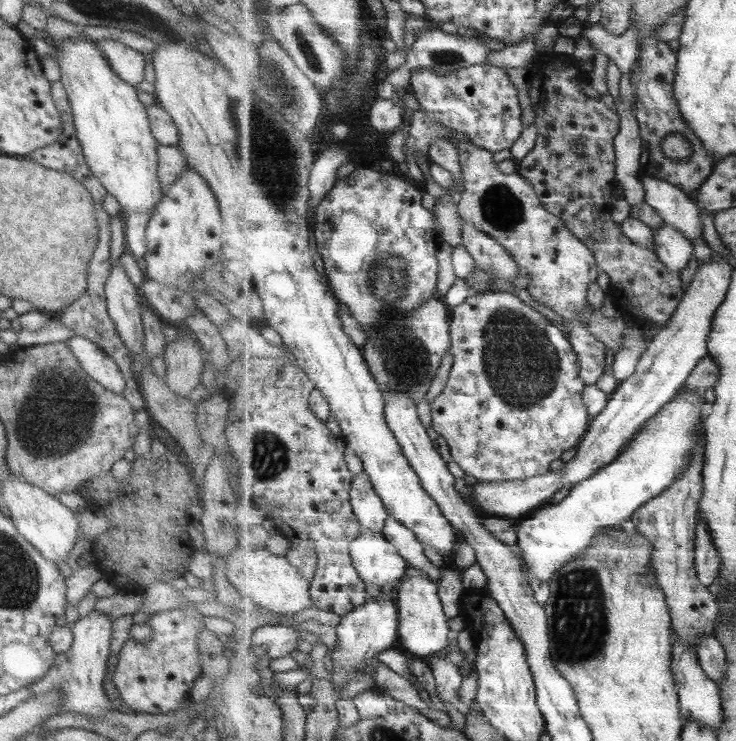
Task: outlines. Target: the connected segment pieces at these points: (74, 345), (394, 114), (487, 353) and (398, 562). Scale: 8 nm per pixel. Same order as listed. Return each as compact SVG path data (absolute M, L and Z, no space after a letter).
M75 335L65 340L64 344L91 379L115 394L122 394L125 383L119 368L96 344Z
M378 97L369 111L369 124L383 135L400 130L403 124L403 105L396 99Z
M511 289L473 294L461 306L455 307L452 311L450 334L452 336L451 351L454 363L450 370L447 385L431 403L431 426L446 441L453 460L458 463L458 466L467 475L471 475L480 481L516 481L547 474L551 471L552 462L561 458L563 452L567 452L571 448L575 449L588 433L588 428L590 427L589 418L591 418L591 415L589 414L588 406L584 403L586 384L580 376L580 358L569 337L567 338L565 333L551 324L541 312L537 312L531 306L527 306L525 302L521 302Z
M364 529L360 537L352 542L352 557L360 577L367 584L376 584L387 590L387 586L395 588L404 578L408 562L399 554L398 548L387 540L383 534Z

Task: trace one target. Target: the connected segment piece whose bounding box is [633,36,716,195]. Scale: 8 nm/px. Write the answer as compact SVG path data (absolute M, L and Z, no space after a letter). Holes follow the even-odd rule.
M648 36L642 42L644 50L633 69L633 84L637 88L638 102L635 114L640 124L640 135L642 136L641 174L654 176L659 180L669 181L678 186L688 195L698 192L700 186L706 182L709 175L716 168L716 160L705 148L704 142L696 135L689 126L680 111L680 102L676 97L676 76L678 71L679 54L657 36ZM679 133L687 137L694 148L694 153L685 160L673 160L669 158L662 149L662 140L665 135Z

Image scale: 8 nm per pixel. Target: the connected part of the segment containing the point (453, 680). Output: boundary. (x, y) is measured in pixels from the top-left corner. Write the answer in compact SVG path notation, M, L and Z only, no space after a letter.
M442 658L431 661L431 670L440 700L457 707L465 718L469 717L471 711L461 704L461 696L459 696L461 682L463 682L463 674L459 672L459 667Z

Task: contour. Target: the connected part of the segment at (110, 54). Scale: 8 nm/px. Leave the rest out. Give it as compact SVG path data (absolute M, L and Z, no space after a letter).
M118 40L93 41L109 68L127 84L135 86L143 80L144 54L125 46Z

